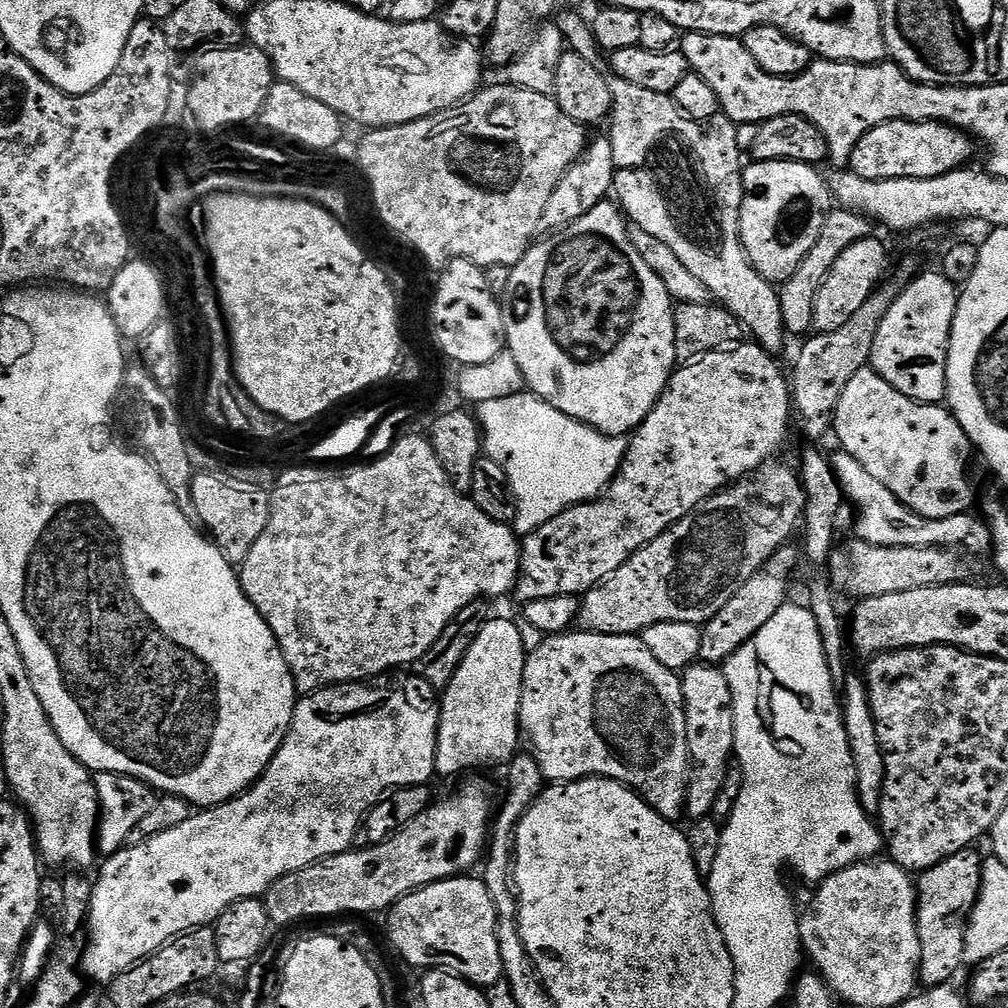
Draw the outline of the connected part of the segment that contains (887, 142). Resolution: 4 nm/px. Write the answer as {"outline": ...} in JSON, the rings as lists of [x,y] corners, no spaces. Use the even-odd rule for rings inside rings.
{"outline":[[[895,120],[874,126],[854,146],[848,164],[850,171],[860,178],[889,180],[890,178],[938,178],[947,172],[954,172],[969,163],[974,140],[969,133],[951,124],[939,124],[933,120],[914,122]]]}

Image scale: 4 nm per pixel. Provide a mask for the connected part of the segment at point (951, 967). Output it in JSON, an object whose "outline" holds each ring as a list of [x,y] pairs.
{"outline":[[[965,850],[938,862],[932,868],[919,873],[915,881],[916,886],[916,925],[918,926],[918,942],[920,943],[920,978],[919,983],[925,989],[938,988],[949,983],[948,980],[964,964],[963,942],[966,918],[970,916],[972,908],[980,892],[982,856],[976,850]]]}

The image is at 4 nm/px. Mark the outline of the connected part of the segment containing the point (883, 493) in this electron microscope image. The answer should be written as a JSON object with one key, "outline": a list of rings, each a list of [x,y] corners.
{"outline":[[[837,451],[837,456],[831,457],[832,468],[844,491],[847,503],[856,507],[860,517],[856,520],[855,539],[865,540],[870,546],[926,546],[927,548],[951,548],[959,546],[965,553],[973,552],[980,556],[991,553],[992,535],[988,525],[979,515],[972,516],[968,512],[954,514],[950,518],[926,518],[910,510],[878,478],[866,471],[866,466],[858,462],[849,452]]]}

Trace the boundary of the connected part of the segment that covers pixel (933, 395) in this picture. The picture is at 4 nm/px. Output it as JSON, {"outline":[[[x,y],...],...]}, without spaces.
{"outline":[[[939,270],[921,271],[900,291],[900,296],[892,303],[886,318],[878,326],[878,338],[874,338],[874,350],[870,367],[876,371],[894,390],[906,394],[906,398],[917,400],[919,404],[943,405],[948,395],[948,343],[952,333],[952,323],[958,299],[957,285],[952,284]]]}

